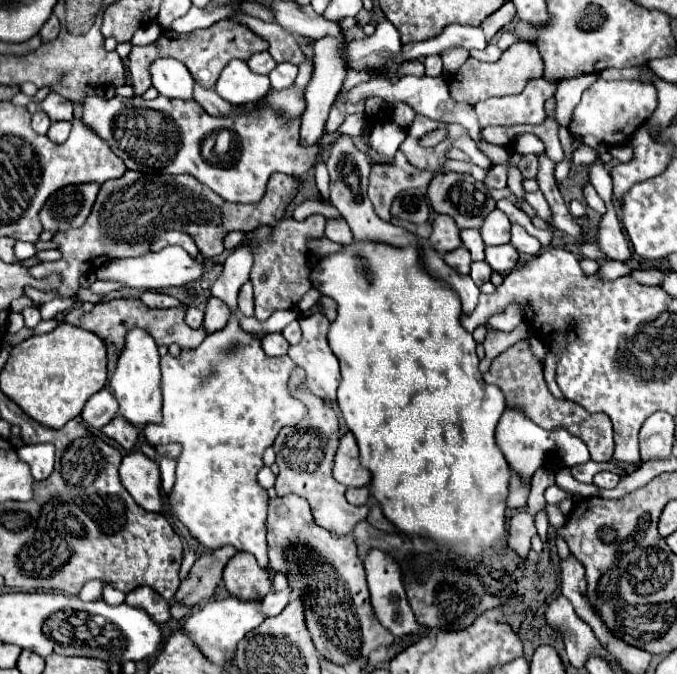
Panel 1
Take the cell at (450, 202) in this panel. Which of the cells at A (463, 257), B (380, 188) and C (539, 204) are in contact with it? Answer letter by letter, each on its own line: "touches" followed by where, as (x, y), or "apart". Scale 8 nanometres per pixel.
A: apart
B: touches (429, 181)
C: apart

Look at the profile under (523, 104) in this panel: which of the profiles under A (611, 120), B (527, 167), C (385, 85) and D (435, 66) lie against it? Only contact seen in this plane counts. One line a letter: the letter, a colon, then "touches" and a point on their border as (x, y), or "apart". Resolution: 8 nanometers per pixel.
A: apart
B: apart
C: touches (476, 116)
D: apart

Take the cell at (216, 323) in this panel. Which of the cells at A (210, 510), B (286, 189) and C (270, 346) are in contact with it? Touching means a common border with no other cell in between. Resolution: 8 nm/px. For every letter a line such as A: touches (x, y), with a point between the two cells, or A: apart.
A: touches (230, 316)
B: apart
C: apart

